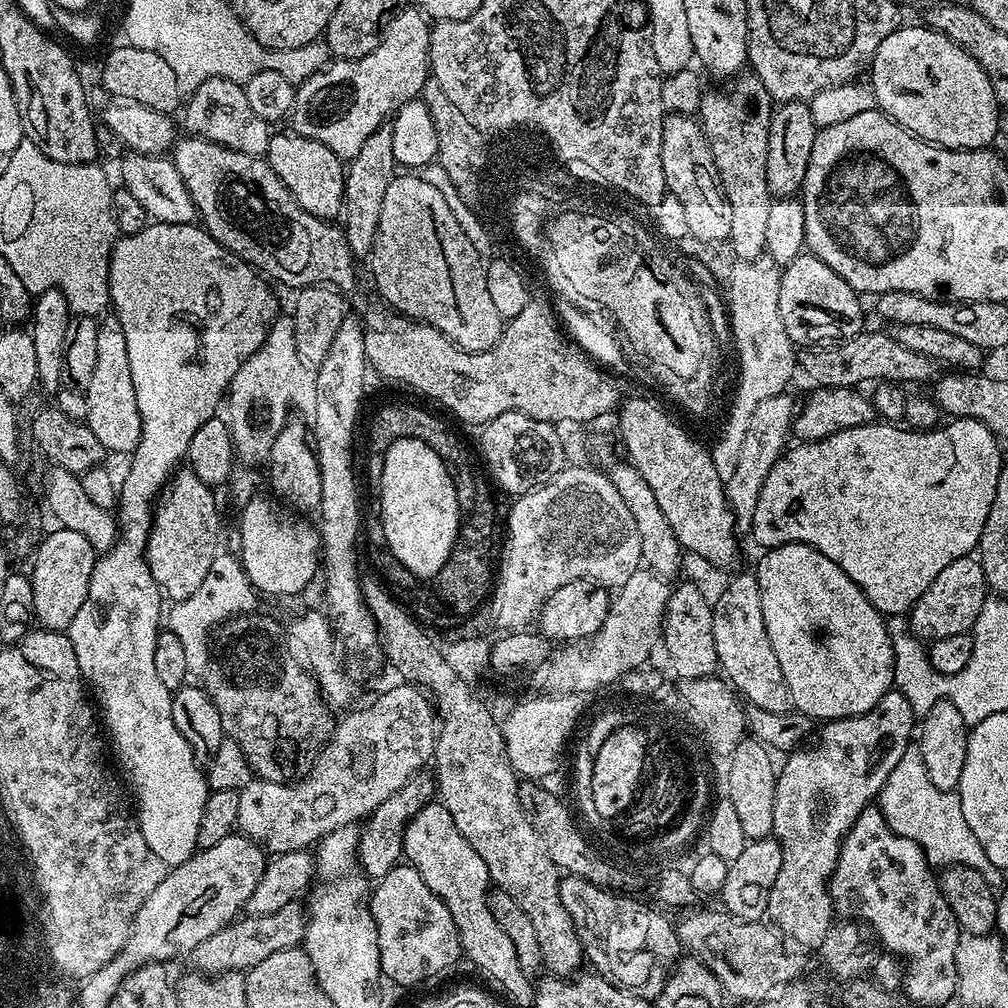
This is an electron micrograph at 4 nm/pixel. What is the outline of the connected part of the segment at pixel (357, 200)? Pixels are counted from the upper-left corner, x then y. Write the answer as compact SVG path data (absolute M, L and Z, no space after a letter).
M391 127L374 130L366 138L362 150L347 161L344 174L344 206L342 209L342 227L352 255L357 258L371 257L376 241L378 222L382 218L382 198L386 198L386 189L398 174L398 165L394 158L394 134Z

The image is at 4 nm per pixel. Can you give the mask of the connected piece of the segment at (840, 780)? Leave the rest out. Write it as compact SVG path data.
M889 690L866 714L827 721L816 736L816 744L809 743L797 748L785 759L788 760L785 764L779 765L774 790L772 836L780 843L782 868L778 870L778 878L774 878L774 886L768 890L766 916L793 945L796 943L804 948L819 949L822 938L826 938L832 929L834 909L828 882L832 878L832 871L836 869L840 841L854 826L862 810L870 807L879 797L886 778L890 778L890 770L902 762L902 754L910 751L908 739L914 736L912 708L913 701L905 693Z

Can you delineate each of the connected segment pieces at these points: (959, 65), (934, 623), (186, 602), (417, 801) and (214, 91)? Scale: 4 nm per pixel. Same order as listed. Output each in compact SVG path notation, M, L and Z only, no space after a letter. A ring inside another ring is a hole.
M901 26L884 39L882 46L874 54L870 65L870 83L879 111L891 116L897 124L901 124L907 132L911 132L920 140L936 144L939 148L955 148L957 150L984 150L992 139L997 139L1002 112L996 103L996 95L987 74L944 33L934 28L907 28Z
M973 555L955 559L938 574L923 597L909 611L912 618L911 635L921 642L931 642L938 638L950 638L950 634L971 633L976 618L988 599L985 571L977 557Z
M224 550L217 551L214 562L210 562L210 574L206 574L206 579L202 582L202 586L198 586L198 590L194 590L194 594L190 594L190 598L175 601L171 605L172 609L169 612L167 609L166 612L167 631L172 632L180 639L186 653L186 666L189 673L207 673L210 659L210 637L213 635L214 630L219 629L221 624L231 620L234 616L255 613L257 611L256 599L258 599L256 587L250 582L239 555L232 553L231 556L230 553L224 552Z
M421 770L410 777L406 786L402 786L402 790L390 794L390 798L386 798L386 802L382 802L363 821L357 848L357 863L365 877L378 882L391 868L401 863L404 850L404 831L408 822L414 818L414 814L418 814L418 810L433 803L438 792L436 780L429 773L427 776L426 773L427 771Z
M210 78L202 82L202 86L198 86L198 90L194 90L187 97L183 112L184 124L188 127L189 133L203 136L205 140L215 144L225 144L230 150L242 154L264 156L268 151L269 121L254 114L250 102L246 102L243 87L235 80Z

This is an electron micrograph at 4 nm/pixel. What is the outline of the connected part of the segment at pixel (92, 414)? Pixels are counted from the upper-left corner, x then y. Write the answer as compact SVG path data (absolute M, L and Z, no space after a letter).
M114 314L105 315L98 323L98 362L94 362L94 374L90 378L90 386L84 392L84 397L84 423L90 426L90 430L94 430L105 453L135 453L142 438L142 418L138 414L134 378L130 378L130 354L126 354L126 334L122 334L122 322L118 322Z

